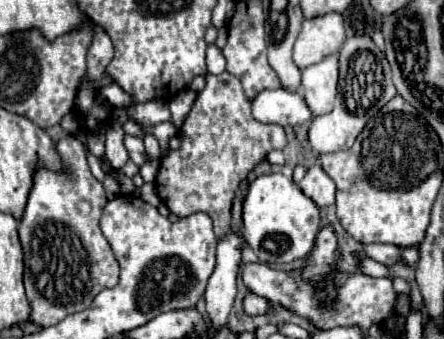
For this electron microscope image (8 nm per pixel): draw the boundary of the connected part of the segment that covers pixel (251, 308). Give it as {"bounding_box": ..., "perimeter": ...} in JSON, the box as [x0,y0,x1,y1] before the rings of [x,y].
{"bounding_box":[244,293,270,315],"perimeter":[[[248,293],[244,299],[244,309],[248,315],[260,315],[260,313],[266,313],[270,309],[270,303],[264,297]]]}

